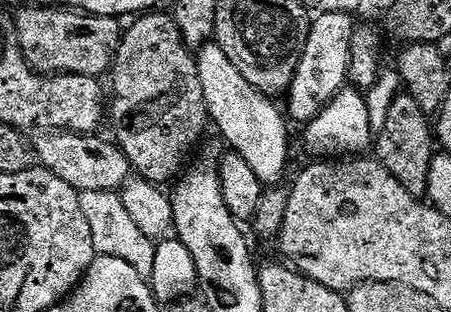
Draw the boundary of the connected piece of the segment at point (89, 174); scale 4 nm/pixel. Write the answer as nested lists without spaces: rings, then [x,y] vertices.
[[[45,131],[35,141],[35,157],[44,168],[49,169],[63,183],[81,193],[103,191],[111,193],[120,190],[130,180],[131,166],[120,145],[112,140],[104,141],[100,135],[86,135],[70,131]]]

